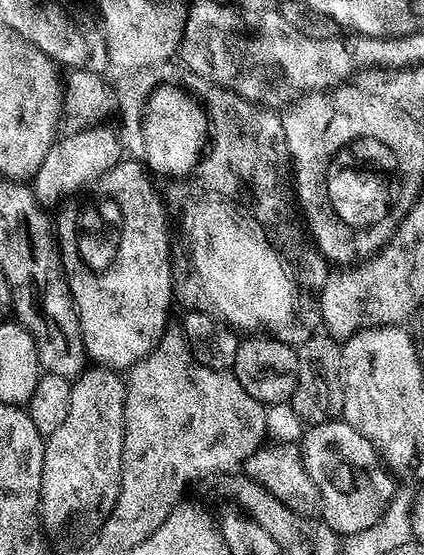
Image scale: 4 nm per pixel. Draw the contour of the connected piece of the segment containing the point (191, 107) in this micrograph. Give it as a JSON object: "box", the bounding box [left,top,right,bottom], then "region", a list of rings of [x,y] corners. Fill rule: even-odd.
{"box":[142,83,209,176],"region":[[[166,83],[150,95],[142,121],[142,157],[153,173],[187,176],[196,166],[205,148],[209,118],[205,108],[179,86]]]}

